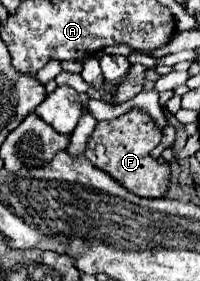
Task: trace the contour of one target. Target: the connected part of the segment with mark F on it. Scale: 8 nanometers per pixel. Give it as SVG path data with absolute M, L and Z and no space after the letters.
M133 108L113 120L97 122L87 142L85 156L97 168L113 176L129 192L137 196L145 196L145 198L159 198L167 194L169 180L171 180L169 164L159 164L155 158L151 158L151 150L159 144L159 140L161 140L161 130L157 128L155 120L147 112Z

